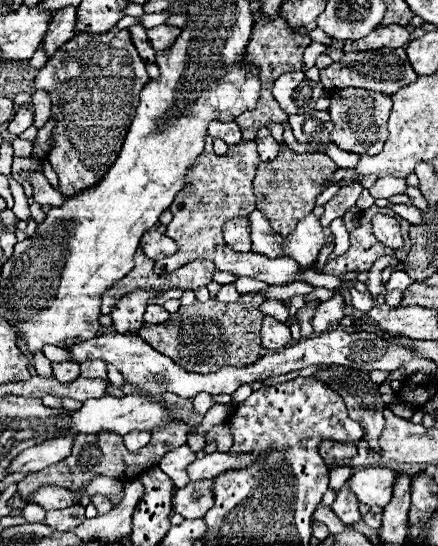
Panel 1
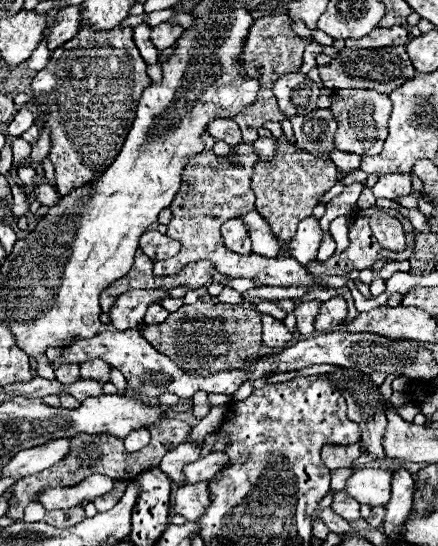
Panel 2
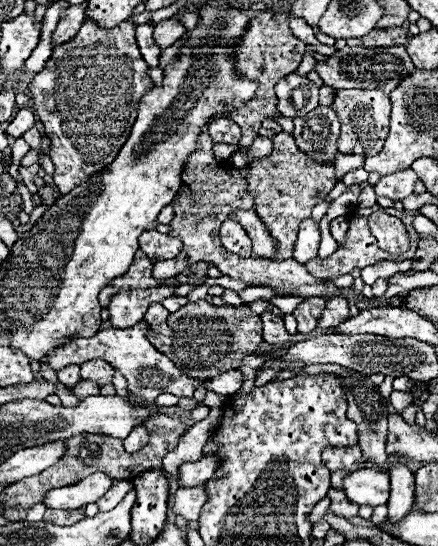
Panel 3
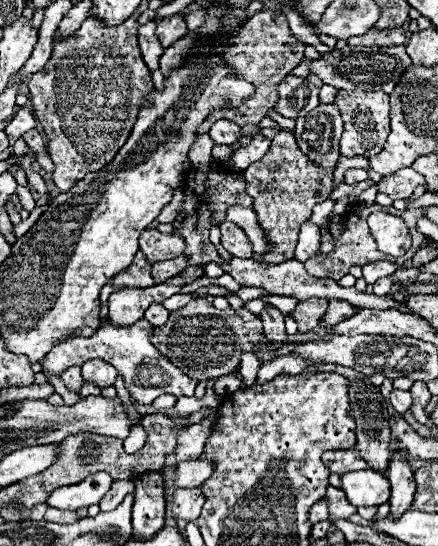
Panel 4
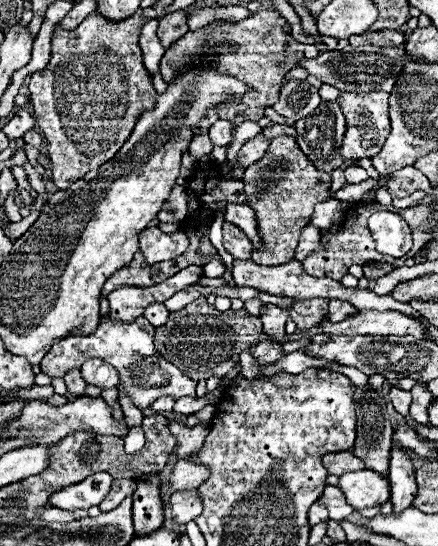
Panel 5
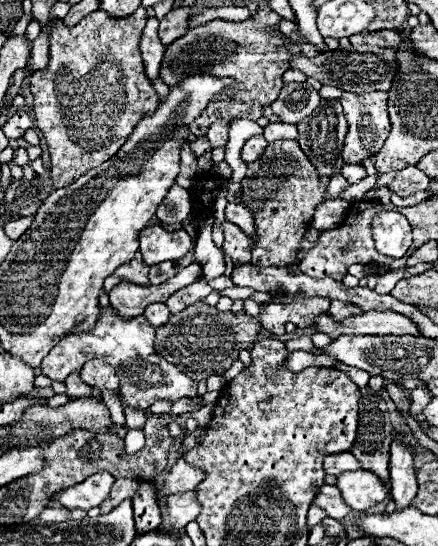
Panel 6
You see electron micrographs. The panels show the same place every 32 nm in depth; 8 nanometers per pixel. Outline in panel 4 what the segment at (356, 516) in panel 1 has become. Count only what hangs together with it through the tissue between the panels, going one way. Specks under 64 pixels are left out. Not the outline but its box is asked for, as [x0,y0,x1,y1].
[324,486,356,518]

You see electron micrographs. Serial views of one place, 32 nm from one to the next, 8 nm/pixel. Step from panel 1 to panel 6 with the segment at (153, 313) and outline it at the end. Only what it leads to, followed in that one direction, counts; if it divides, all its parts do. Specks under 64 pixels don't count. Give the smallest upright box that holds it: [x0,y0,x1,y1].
[144,304,170,326]

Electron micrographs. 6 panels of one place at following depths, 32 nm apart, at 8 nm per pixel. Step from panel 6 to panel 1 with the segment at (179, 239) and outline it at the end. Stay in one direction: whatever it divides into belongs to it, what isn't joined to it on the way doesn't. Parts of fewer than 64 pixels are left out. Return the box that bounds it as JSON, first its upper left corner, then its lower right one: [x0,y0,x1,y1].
[140,232,176,260]

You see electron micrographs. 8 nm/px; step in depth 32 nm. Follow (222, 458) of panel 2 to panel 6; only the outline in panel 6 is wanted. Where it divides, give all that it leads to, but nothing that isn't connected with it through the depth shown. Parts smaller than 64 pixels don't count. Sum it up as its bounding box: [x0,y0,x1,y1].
[162,458,204,496]

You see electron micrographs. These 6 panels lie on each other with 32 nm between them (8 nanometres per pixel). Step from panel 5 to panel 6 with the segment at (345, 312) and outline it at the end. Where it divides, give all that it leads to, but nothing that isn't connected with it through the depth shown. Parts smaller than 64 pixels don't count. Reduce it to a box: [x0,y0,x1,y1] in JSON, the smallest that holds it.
[328,300,360,320]

